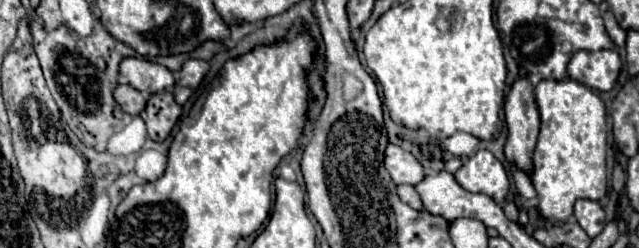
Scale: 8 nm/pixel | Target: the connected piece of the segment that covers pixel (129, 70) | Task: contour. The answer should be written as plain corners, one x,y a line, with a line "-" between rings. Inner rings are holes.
122,58
119,65
119,82
129,84
144,94
156,94
174,88
172,72
146,58

